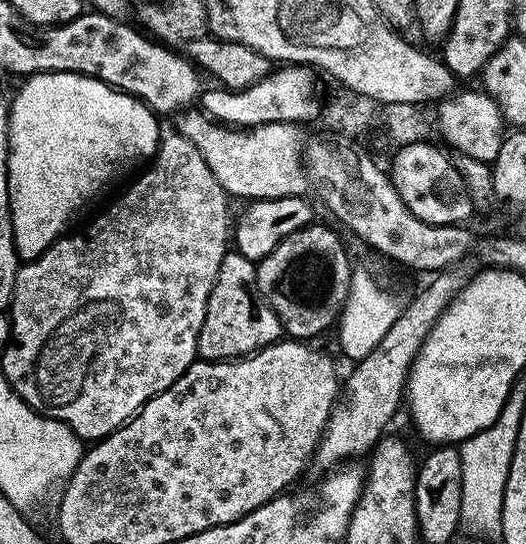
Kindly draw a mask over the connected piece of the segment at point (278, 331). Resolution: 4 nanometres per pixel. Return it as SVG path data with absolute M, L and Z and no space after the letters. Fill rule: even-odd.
M228 250L221 261L221 269L215 278L213 289L209 293L209 301L205 309L205 321L201 325L201 333L197 337L197 355L203 361L226 361L241 359L255 352L265 349L269 345L280 342L285 332L277 313L265 301L261 289L257 285L256 260L245 257L239 251Z

